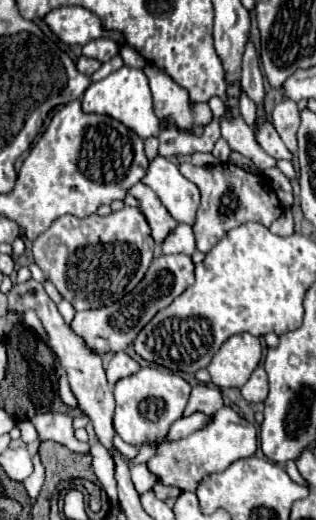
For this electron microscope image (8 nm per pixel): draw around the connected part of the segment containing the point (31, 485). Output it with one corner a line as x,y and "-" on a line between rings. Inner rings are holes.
35,454
35,456
33,456
33,472
31,472
31,476
27,476
27,478
23,480
23,486
25,486
25,490
29,492
31,500
35,500
35,498
39,496
39,490
41,490
41,486
43,486
43,478
45,478
45,466
41,464
39,454

